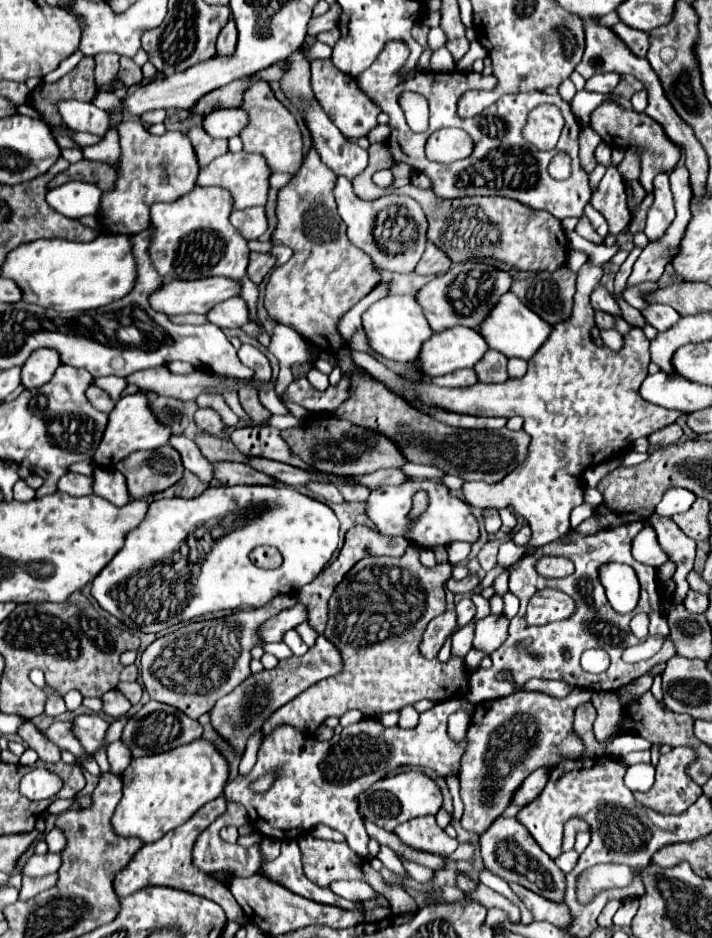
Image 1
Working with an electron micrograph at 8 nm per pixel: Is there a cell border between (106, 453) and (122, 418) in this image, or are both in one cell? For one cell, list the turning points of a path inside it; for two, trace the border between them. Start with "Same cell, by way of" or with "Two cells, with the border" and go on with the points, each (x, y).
Same cell, by way of (113, 433)

